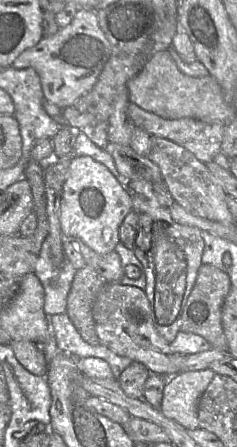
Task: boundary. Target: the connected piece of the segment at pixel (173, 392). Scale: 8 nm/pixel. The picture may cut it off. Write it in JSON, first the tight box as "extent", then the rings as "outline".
{"extent":[159,369,215,430],"outline":[[[212,369],[181,371],[167,379],[159,409],[186,430],[199,428],[198,403],[215,376]]]}

